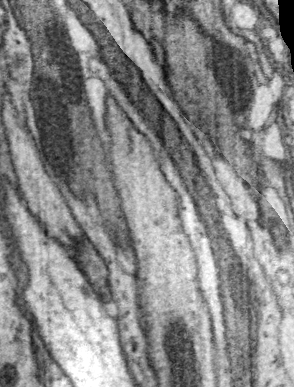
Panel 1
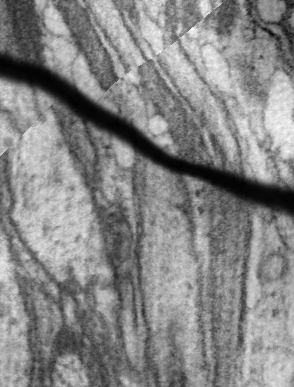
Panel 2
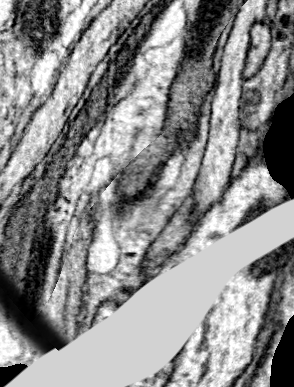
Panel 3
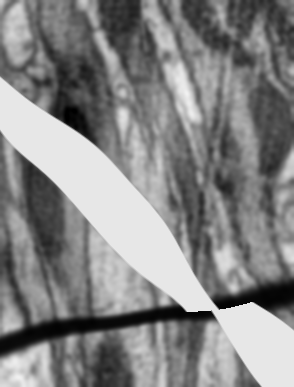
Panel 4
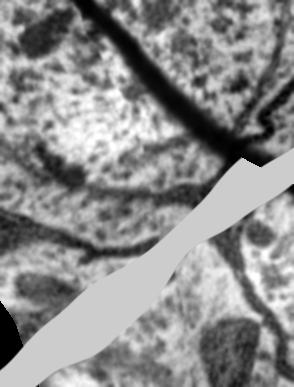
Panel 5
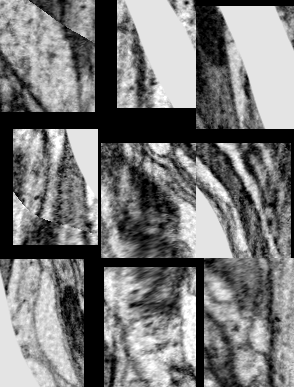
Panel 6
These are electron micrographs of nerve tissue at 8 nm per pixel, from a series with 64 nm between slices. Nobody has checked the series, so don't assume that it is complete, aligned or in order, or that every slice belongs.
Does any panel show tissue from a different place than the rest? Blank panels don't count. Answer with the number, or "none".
5

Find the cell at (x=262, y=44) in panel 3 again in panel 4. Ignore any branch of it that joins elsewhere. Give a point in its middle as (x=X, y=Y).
(x=17, y=35)

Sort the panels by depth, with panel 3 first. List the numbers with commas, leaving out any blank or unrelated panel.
3, 2, 6, 1, 4

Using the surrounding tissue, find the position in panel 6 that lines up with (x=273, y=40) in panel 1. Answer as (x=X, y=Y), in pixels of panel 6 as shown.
(x=191, y=165)

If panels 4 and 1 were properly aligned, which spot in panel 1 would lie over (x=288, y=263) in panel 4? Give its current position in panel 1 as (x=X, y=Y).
(x=276, y=180)

